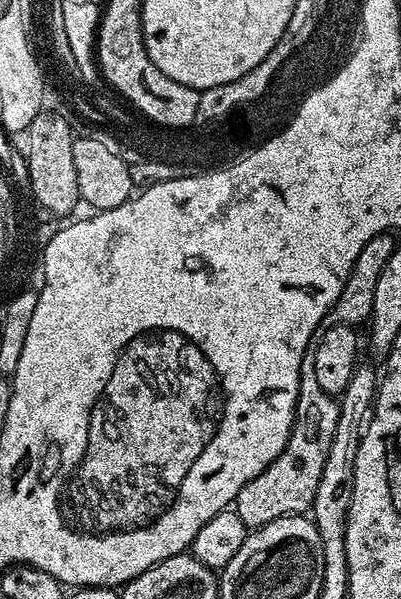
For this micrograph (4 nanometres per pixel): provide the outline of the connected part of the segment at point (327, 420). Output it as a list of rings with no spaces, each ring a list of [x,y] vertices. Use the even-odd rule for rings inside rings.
[[[303,362],[294,424],[284,449],[276,457],[276,461],[269,463],[260,474],[244,485],[244,489],[240,489],[233,501],[232,510],[238,514],[240,521],[244,521],[246,528],[257,529],[268,525],[268,521],[276,521],[285,515],[305,516],[311,510],[320,477],[323,476],[325,461],[332,449],[339,406],[339,400],[335,396],[320,389],[313,362]]]

